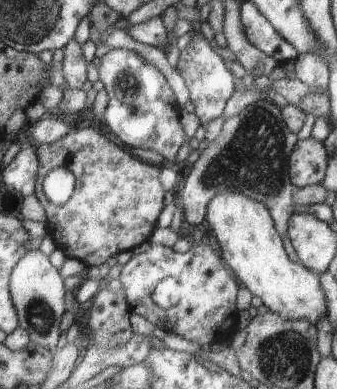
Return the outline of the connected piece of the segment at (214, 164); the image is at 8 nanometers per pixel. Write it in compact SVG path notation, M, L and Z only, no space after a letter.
M268 98L259 99L236 116L225 119L223 132L215 142L208 142L187 174L183 190L176 199L185 214L186 227L202 229L209 202L223 192L241 192L257 202L264 203L272 212L276 230L281 238L287 238L287 228L293 216L293 208L302 210L293 202L294 185L290 180L290 155L298 142L298 134L289 131L281 115L281 109Z

